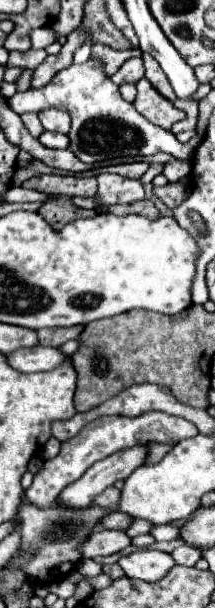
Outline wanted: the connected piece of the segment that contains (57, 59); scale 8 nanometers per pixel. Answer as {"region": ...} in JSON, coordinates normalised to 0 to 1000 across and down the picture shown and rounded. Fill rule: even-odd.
{"region":[[[344,49],[326,59],[316,59],[316,69],[288,76],[279,89],[260,92],[223,92],[167,115],[158,115],[158,125],[149,125],[149,138],[140,145],[195,145],[205,138],[223,138],[270,115],[298,115],[307,109],[335,105],[335,89],[344,82],[381,72],[391,59],[372,49]]]}

